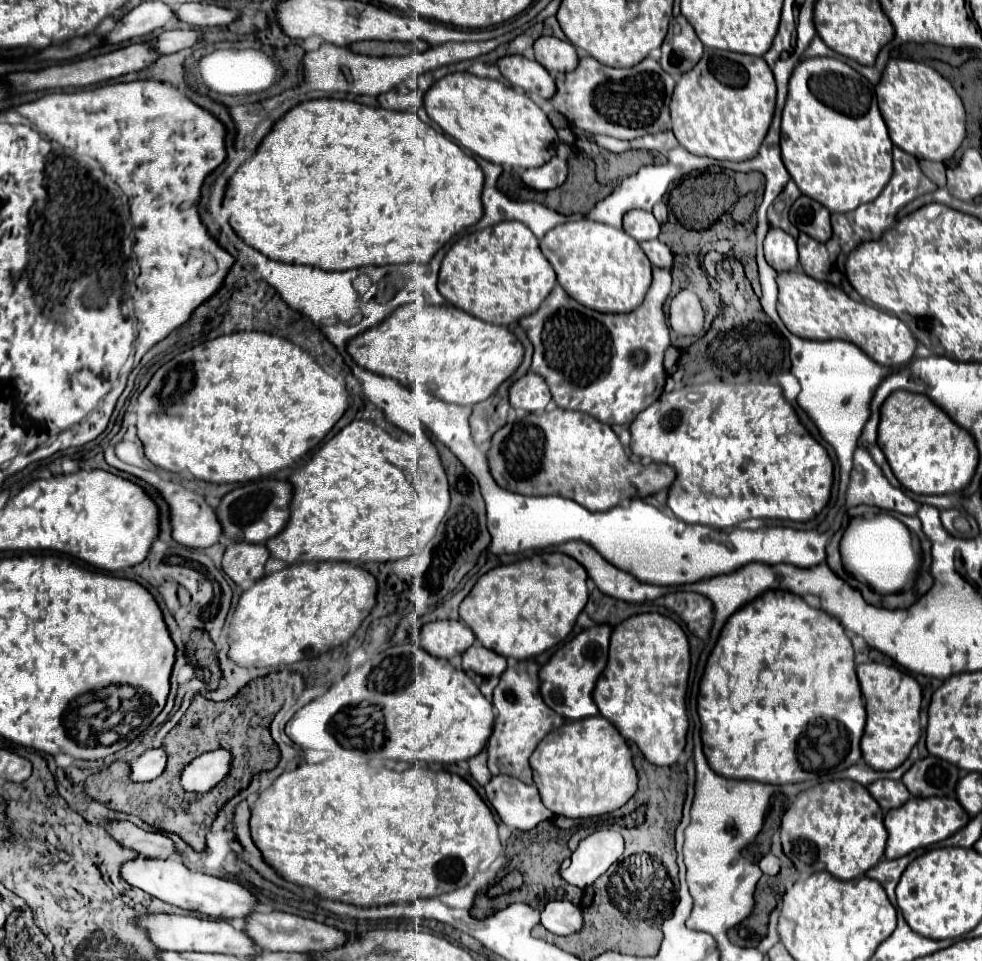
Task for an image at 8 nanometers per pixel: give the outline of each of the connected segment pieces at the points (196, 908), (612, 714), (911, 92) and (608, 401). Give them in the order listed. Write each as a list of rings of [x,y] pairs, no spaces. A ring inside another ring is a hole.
[[[142,858],[132,860],[122,866],[122,878],[126,882],[130,882],[132,886],[136,886],[172,906],[178,906],[188,912],[200,912],[200,914],[206,914],[212,918],[244,920],[254,912],[254,908],[258,904],[256,896],[246,886],[242,886],[234,880],[228,880],[228,878],[216,878],[216,876],[192,872],[180,860],[142,860]]]
[[[638,614],[614,628],[608,664],[596,682],[594,700],[600,714],[634,742],[646,760],[656,766],[672,766],[686,746],[688,674],[690,644],[680,624],[662,614]]]
[[[890,60],[880,84],[876,86],[876,96],[880,100],[880,112],[888,124],[892,142],[916,158],[944,162],[954,156],[954,152],[966,138],[966,110],[962,98],[944,76],[940,76],[934,68],[926,64],[914,60]]]
[[[654,270],[652,286],[642,306],[626,314],[604,314],[582,306],[580,302],[570,298],[562,286],[556,286],[552,290],[552,296],[548,296],[548,300],[544,300],[544,304],[532,316],[520,320],[520,326],[526,330],[530,342],[534,344],[534,360],[530,370],[546,380],[552,398],[560,408],[590,414],[604,424],[626,424],[632,422],[644,408],[648,408],[648,404],[656,400],[656,396],[662,392],[666,382],[666,371],[662,366],[662,360],[666,348],[670,346],[670,334],[662,308],[664,308],[664,300],[671,293],[671,287],[670,270]],[[636,350],[646,352],[644,364],[632,362]]]

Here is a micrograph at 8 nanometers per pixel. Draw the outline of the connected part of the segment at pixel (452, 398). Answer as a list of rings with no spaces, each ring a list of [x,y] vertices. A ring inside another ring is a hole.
[[[447,301],[446,304],[437,306],[428,304],[418,306],[418,302],[411,302],[392,312],[392,316],[384,320],[384,324],[370,328],[368,332],[350,340],[348,354],[356,360],[358,366],[374,374],[394,378],[396,382],[406,386],[424,388],[444,402],[474,406],[490,398],[498,390],[498,386],[516,372],[516,368],[522,364],[524,358],[524,346],[506,326],[488,324]]]

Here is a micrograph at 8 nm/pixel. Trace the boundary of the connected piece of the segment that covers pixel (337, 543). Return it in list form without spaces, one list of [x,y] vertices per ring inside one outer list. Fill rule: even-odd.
[[[352,420],[348,426],[344,426],[334,438],[330,438],[302,468],[298,468],[292,476],[290,482],[294,486],[294,496],[292,496],[292,514],[290,514],[290,522],[286,524],[286,528],[270,538],[266,542],[272,558],[284,560],[288,564],[300,564],[300,562],[320,562],[320,560],[342,560],[342,562],[390,562],[390,560],[400,560],[410,556],[414,550],[424,548],[436,534],[438,524],[442,522],[444,514],[450,508],[450,486],[448,486],[448,478],[440,460],[440,454],[436,450],[436,446],[432,444],[432,440],[428,438],[428,434],[418,436],[418,440],[414,436],[406,436],[404,440],[396,440],[394,436],[390,436],[386,430],[378,428],[376,424],[372,424],[370,420]]]

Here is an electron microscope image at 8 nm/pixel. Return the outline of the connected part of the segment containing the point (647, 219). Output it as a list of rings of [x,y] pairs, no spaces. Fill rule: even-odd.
[[[632,210],[628,212],[628,216],[624,216],[624,230],[638,242],[654,240],[660,234],[660,222],[654,218],[652,212]]]

